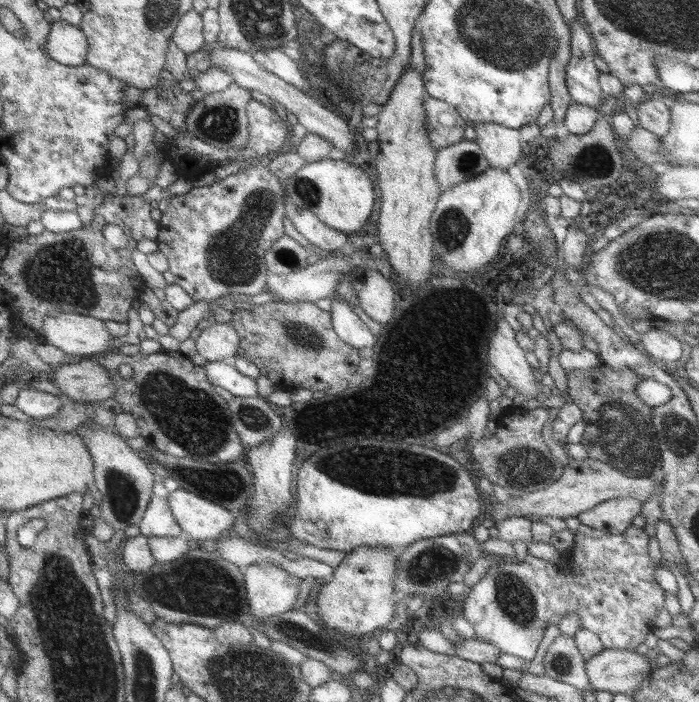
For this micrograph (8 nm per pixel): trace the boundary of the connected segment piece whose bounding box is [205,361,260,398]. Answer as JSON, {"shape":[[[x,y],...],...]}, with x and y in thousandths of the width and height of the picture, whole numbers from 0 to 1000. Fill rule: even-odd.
{"shape":[[[332,514],[296,516],[293,520],[299,540],[312,550],[328,556],[336,564],[363,567],[369,561],[369,544],[346,533]]]}

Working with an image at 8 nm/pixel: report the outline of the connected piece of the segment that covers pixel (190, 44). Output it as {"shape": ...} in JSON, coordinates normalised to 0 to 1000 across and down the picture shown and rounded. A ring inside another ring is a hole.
{"shape":[[[283,14],[269,17],[249,47],[247,58],[252,58],[255,66],[270,78],[289,71],[298,61],[289,23],[290,20],[286,20]]]}

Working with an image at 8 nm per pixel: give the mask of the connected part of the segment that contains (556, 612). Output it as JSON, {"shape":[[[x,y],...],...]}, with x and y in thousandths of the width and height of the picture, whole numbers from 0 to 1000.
{"shape":[[[831,746],[823,761],[815,799],[808,798],[795,805],[755,791],[745,802],[718,802],[701,808],[664,849],[662,879],[677,889],[684,912],[707,919],[721,932],[742,934],[753,946],[764,937],[781,895],[787,889],[798,889],[815,872],[824,872],[830,877],[830,895],[857,906],[864,925],[908,926],[934,896],[933,889],[950,860],[951,843],[937,825],[941,806],[928,792],[927,769],[928,764],[921,754],[913,754],[907,748],[893,758],[878,761]]]}

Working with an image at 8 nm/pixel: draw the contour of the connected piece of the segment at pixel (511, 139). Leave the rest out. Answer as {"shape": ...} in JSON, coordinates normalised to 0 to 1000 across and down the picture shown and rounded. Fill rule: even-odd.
{"shape":[[[691,174],[678,179],[681,205],[704,239],[728,242],[747,222],[750,201],[741,184]]]}

